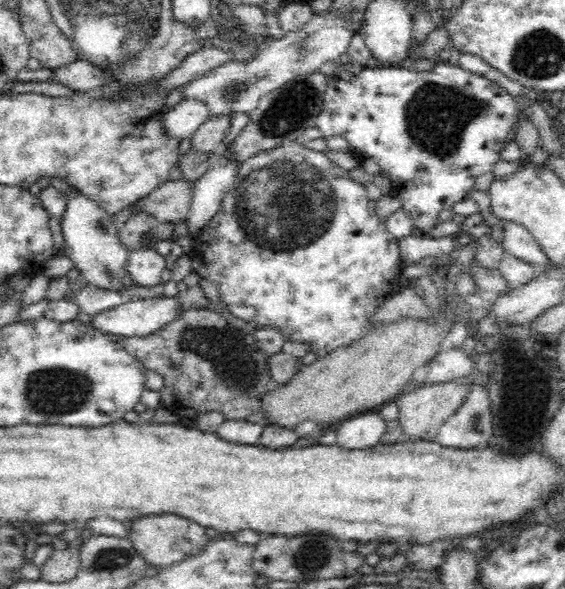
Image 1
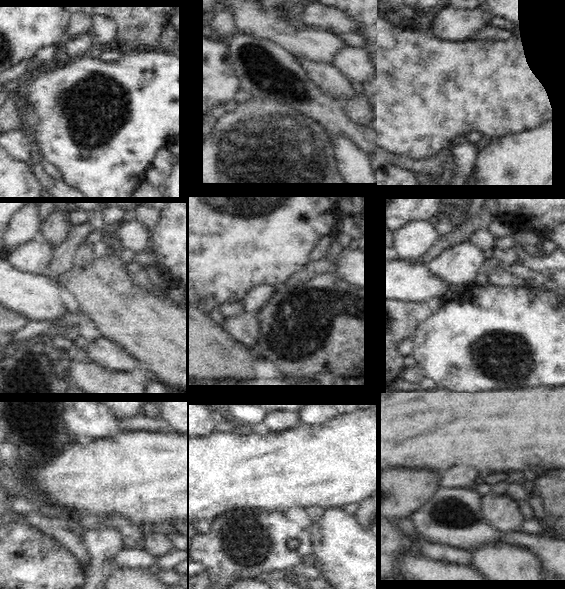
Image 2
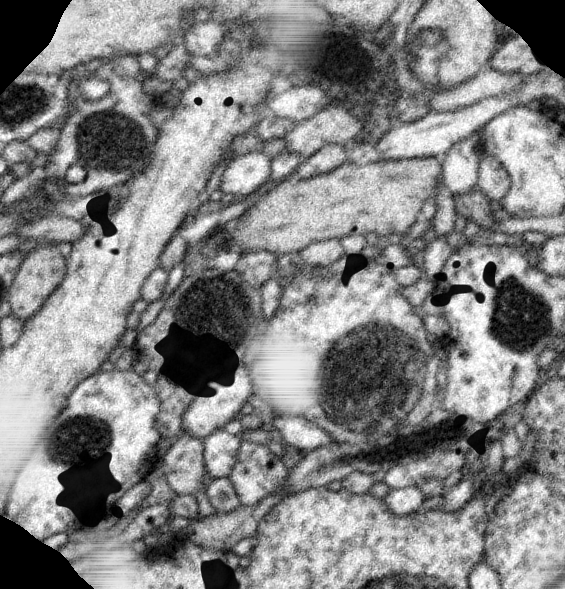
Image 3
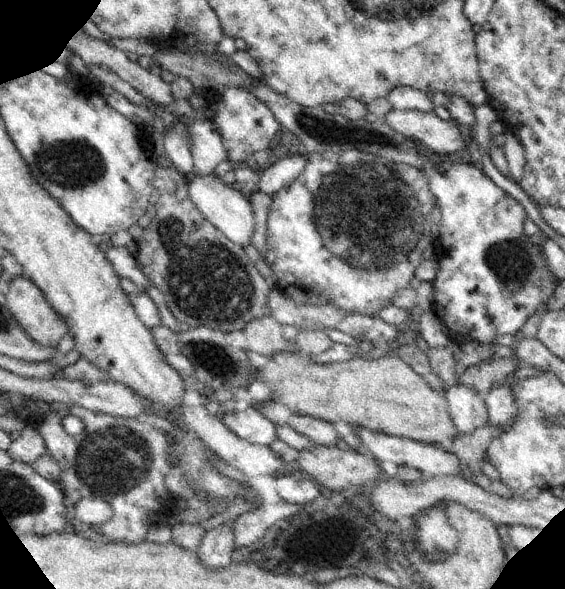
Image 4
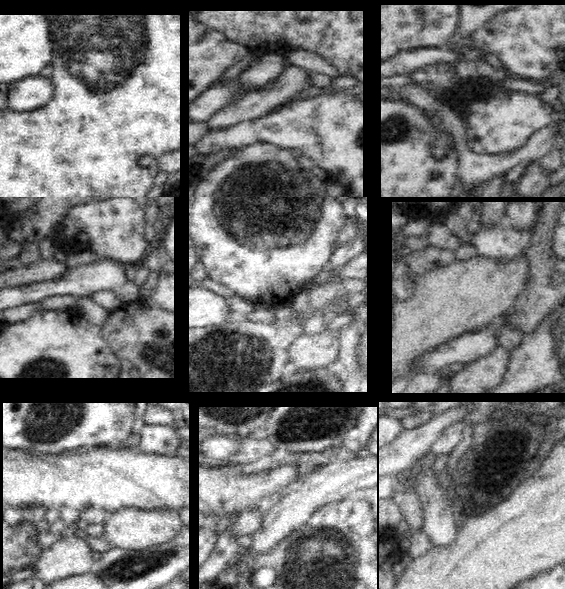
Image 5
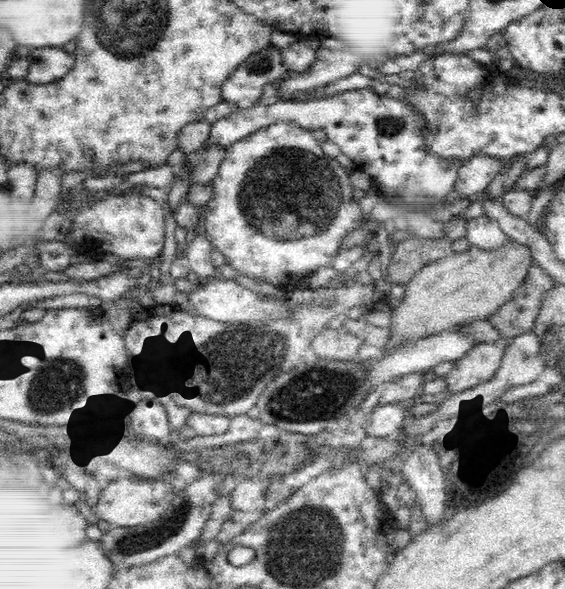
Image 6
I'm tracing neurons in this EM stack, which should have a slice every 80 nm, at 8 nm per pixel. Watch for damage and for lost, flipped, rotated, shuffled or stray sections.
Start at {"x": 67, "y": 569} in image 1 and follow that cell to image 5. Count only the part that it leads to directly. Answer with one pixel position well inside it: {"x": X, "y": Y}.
{"x": 69, "y": 556}

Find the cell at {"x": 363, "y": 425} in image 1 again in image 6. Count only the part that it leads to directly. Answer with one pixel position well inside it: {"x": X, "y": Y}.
{"x": 385, "y": 419}

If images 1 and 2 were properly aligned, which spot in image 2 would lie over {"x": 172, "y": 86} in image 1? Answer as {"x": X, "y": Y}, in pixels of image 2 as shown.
{"x": 376, "y": 39}

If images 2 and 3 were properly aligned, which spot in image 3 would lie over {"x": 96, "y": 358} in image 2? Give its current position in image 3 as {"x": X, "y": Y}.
{"x": 340, "y": 142}

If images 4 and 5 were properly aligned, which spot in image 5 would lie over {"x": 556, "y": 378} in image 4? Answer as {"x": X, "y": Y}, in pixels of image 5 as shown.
{"x": 529, "y": 163}

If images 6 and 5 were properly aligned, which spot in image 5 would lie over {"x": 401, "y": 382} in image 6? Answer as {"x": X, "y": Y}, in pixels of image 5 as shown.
{"x": 411, "y": 388}

